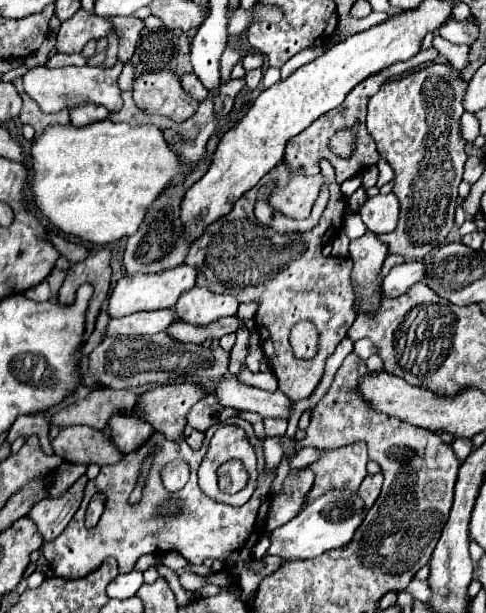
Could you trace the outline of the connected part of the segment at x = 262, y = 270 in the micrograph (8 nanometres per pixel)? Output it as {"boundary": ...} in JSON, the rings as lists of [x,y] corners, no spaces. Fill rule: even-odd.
{"boundary":[[[253,187],[251,191],[247,191],[235,203],[235,207],[229,215],[223,215],[221,219],[211,223],[203,231],[203,235],[191,245],[185,263],[195,267],[201,273],[201,275],[197,275],[199,287],[209,287],[213,293],[233,295],[241,303],[255,301],[255,299],[259,301],[259,311],[255,315],[255,321],[257,321],[257,331],[261,335],[261,349],[265,353],[265,359],[271,363],[273,373],[279,379],[279,389],[289,399],[301,401],[313,393],[313,389],[317,387],[317,383],[323,377],[327,357],[335,351],[335,347],[347,335],[349,327],[355,321],[355,309],[353,309],[355,289],[351,285],[353,261],[351,259],[337,259],[337,257],[323,257],[321,249],[315,251],[313,243],[307,243],[309,231],[281,235],[275,229],[261,225],[253,215],[257,191],[259,191],[259,187]],[[303,319],[313,321],[319,329],[319,353],[313,359],[297,359],[291,351],[291,345],[289,345],[289,333],[291,333],[293,325]]]}

